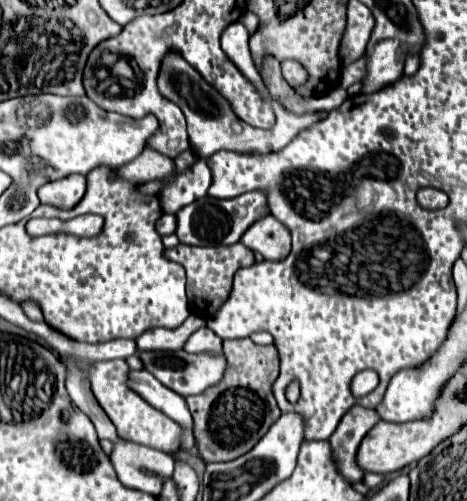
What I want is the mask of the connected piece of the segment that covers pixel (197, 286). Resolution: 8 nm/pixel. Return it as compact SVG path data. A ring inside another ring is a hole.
M241 242L231 244L231 246L221 246L221 248L179 244L171 250L167 250L165 258L181 264L187 270L187 296L189 296L189 300L193 300L193 302L189 302L193 314L203 316L203 318L213 318L215 312L225 304L225 300L231 294L235 272L239 268L251 264L253 252L249 248L245 248Z

